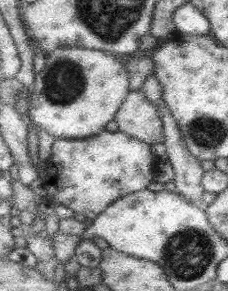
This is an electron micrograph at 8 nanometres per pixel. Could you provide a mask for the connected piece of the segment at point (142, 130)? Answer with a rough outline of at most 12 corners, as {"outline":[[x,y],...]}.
{"outline":[[131,90],[116,122],[145,143],[164,143],[164,120],[141,90]]}

